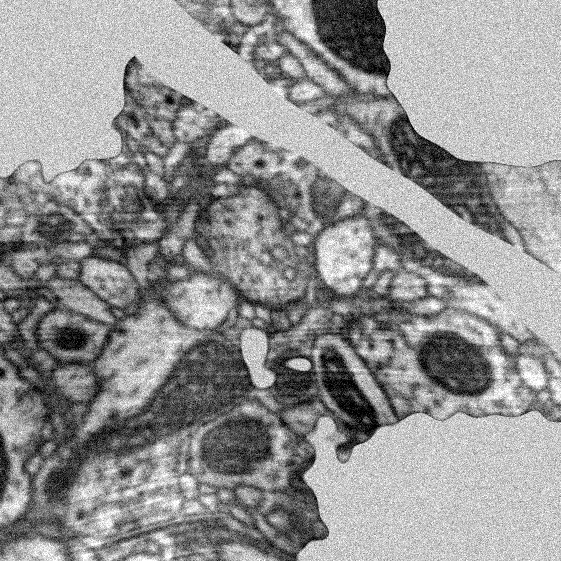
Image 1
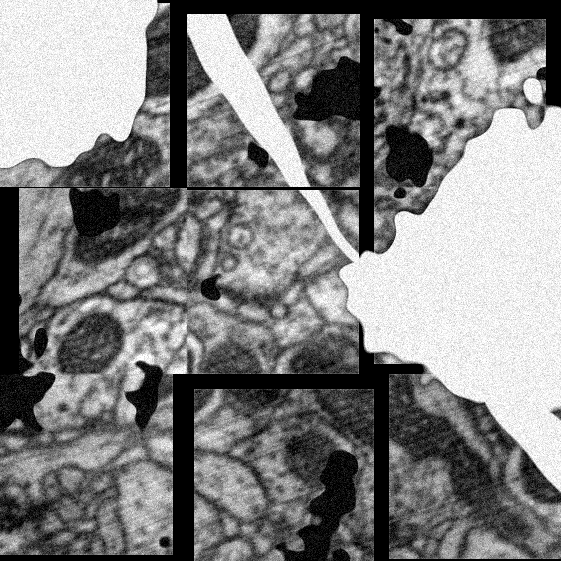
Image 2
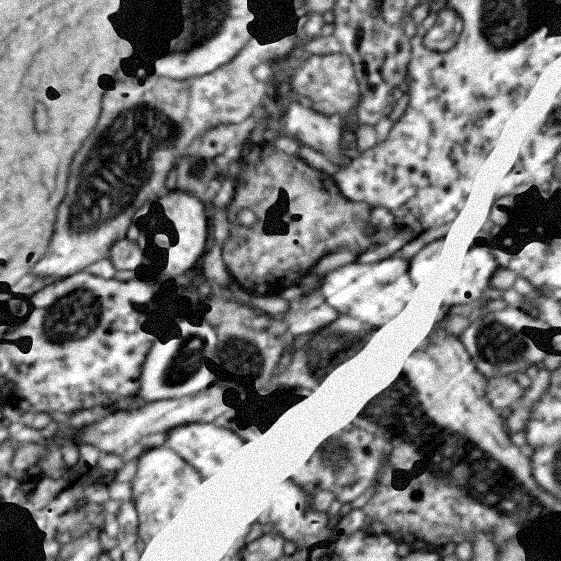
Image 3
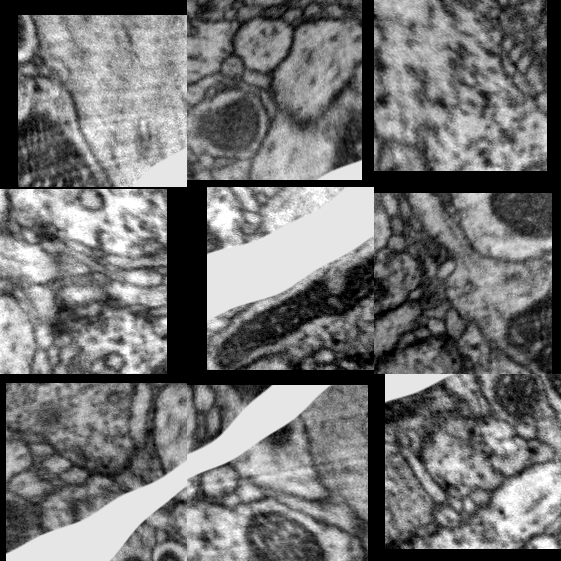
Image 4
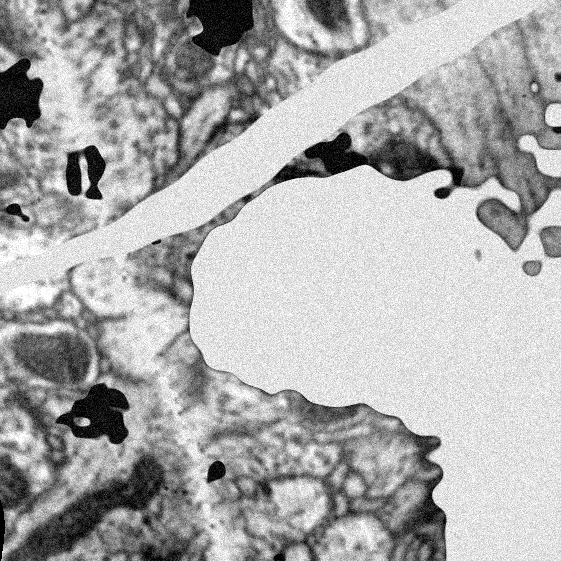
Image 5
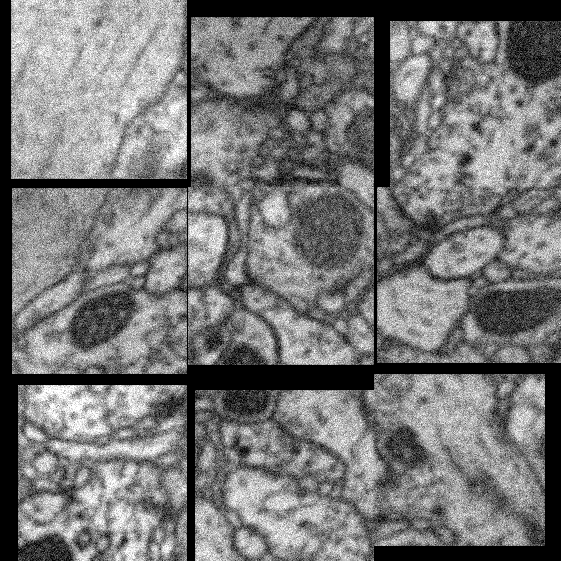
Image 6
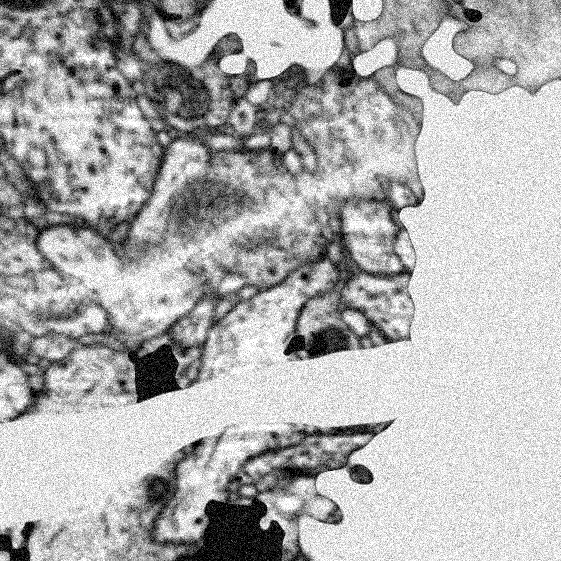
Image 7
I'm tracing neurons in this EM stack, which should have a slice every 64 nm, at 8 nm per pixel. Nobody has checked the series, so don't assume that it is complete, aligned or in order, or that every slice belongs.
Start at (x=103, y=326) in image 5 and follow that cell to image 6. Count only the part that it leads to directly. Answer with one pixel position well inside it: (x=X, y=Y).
(x=409, y=306)

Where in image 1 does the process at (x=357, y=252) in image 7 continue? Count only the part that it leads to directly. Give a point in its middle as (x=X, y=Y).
(x=344, y=250)

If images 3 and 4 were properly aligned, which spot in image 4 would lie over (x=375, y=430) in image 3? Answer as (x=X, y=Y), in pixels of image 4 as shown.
(x=415, y=427)

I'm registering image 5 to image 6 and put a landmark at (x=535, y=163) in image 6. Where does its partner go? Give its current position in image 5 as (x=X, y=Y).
(x=43, y=140)

